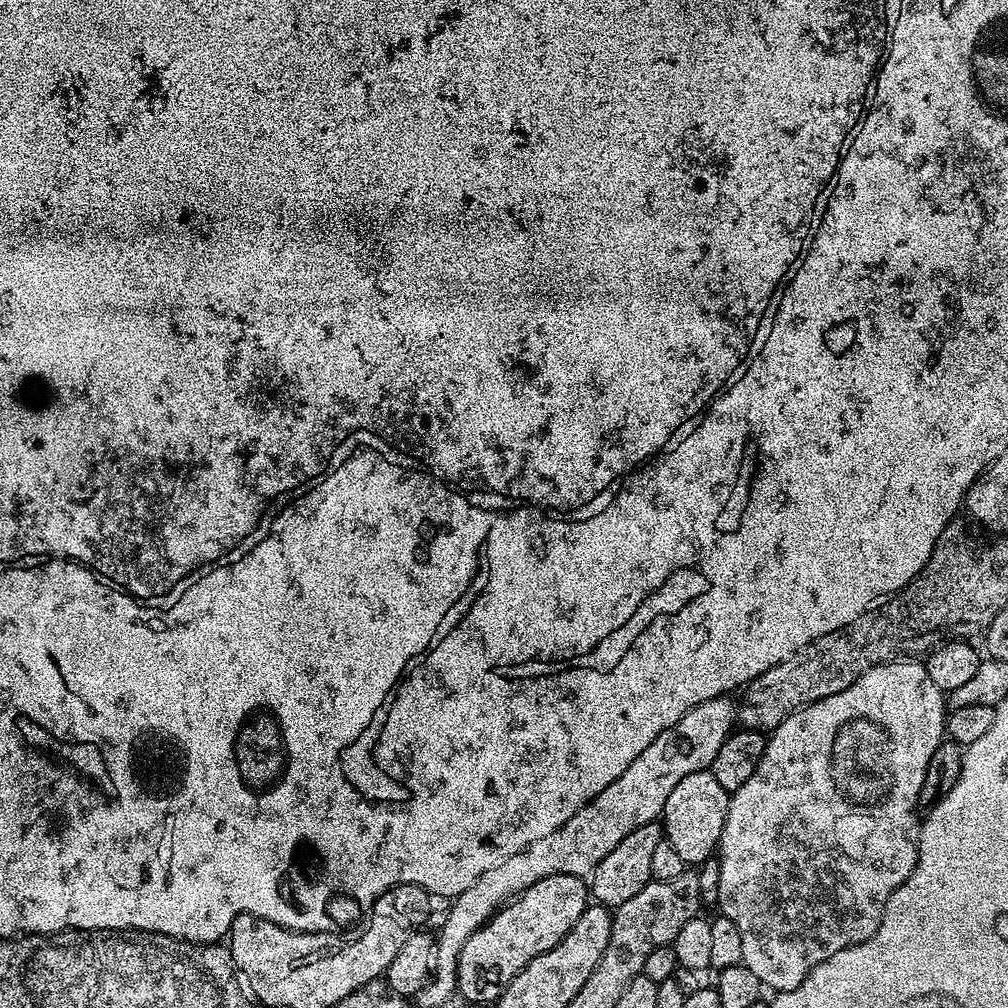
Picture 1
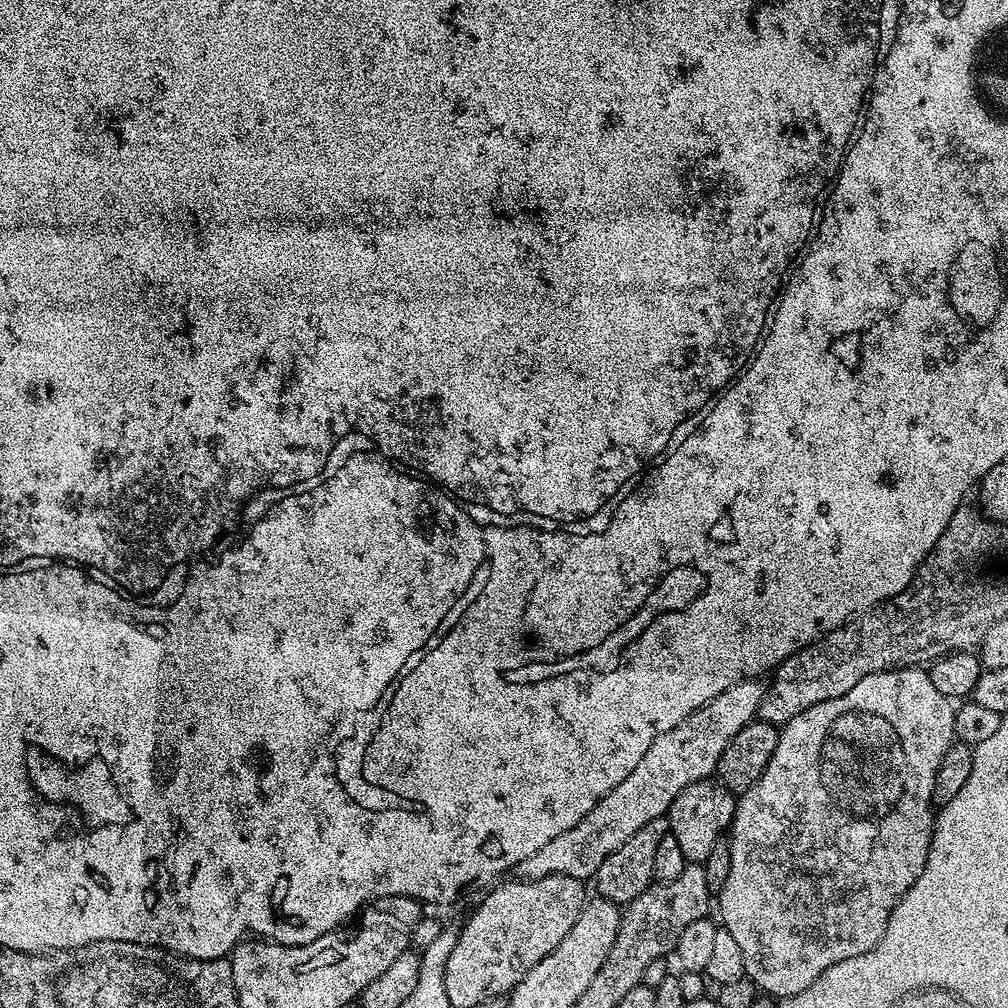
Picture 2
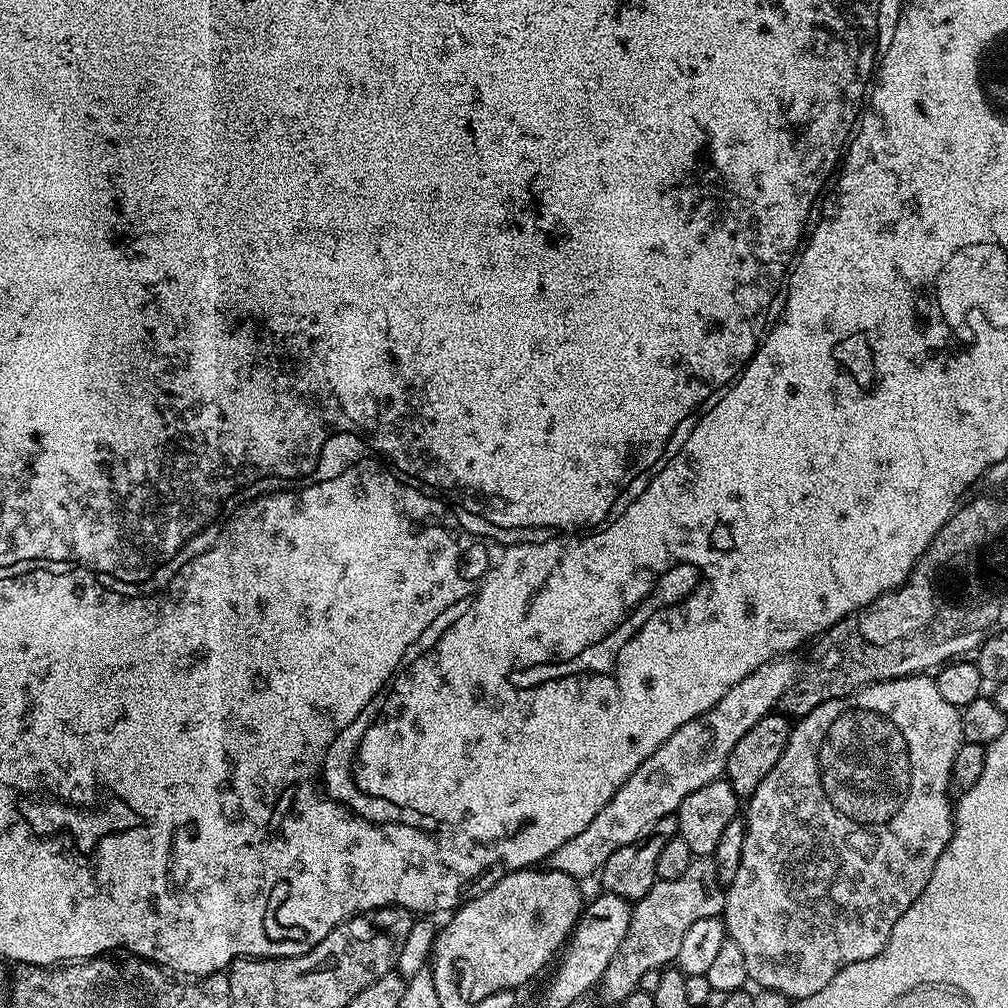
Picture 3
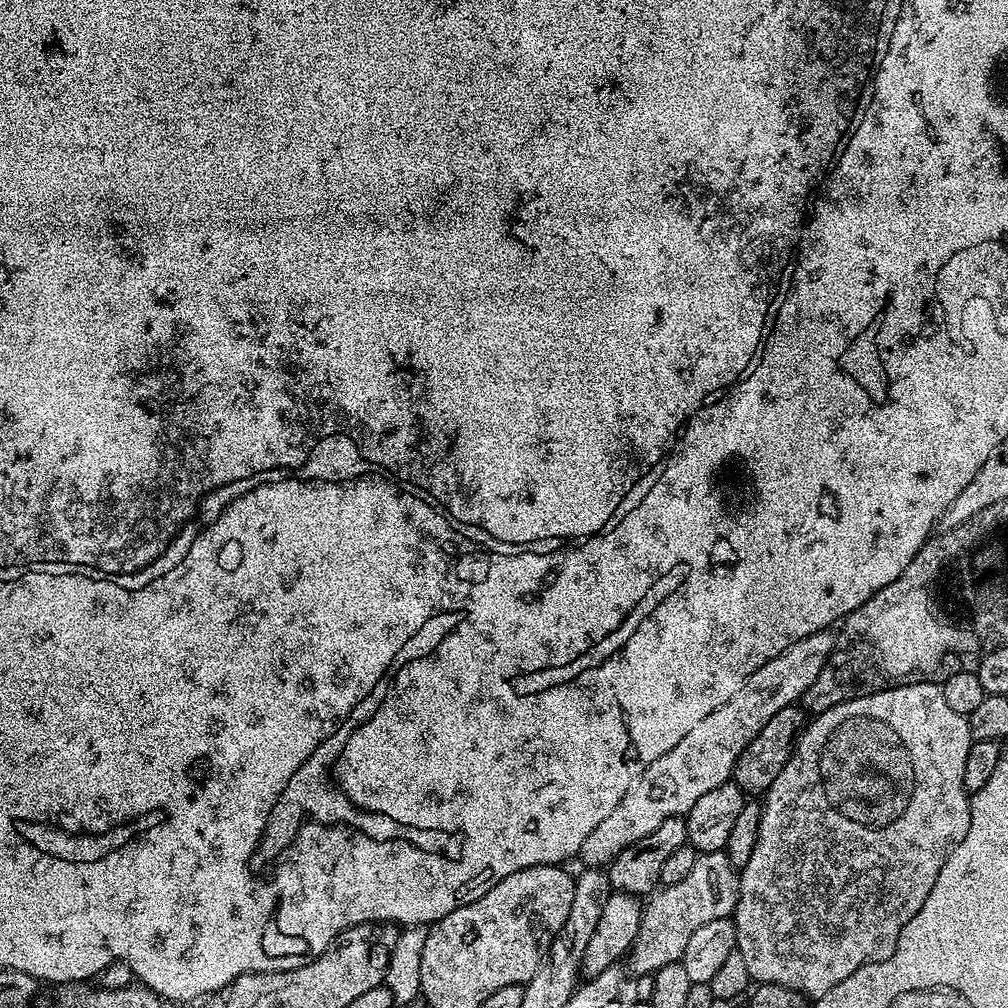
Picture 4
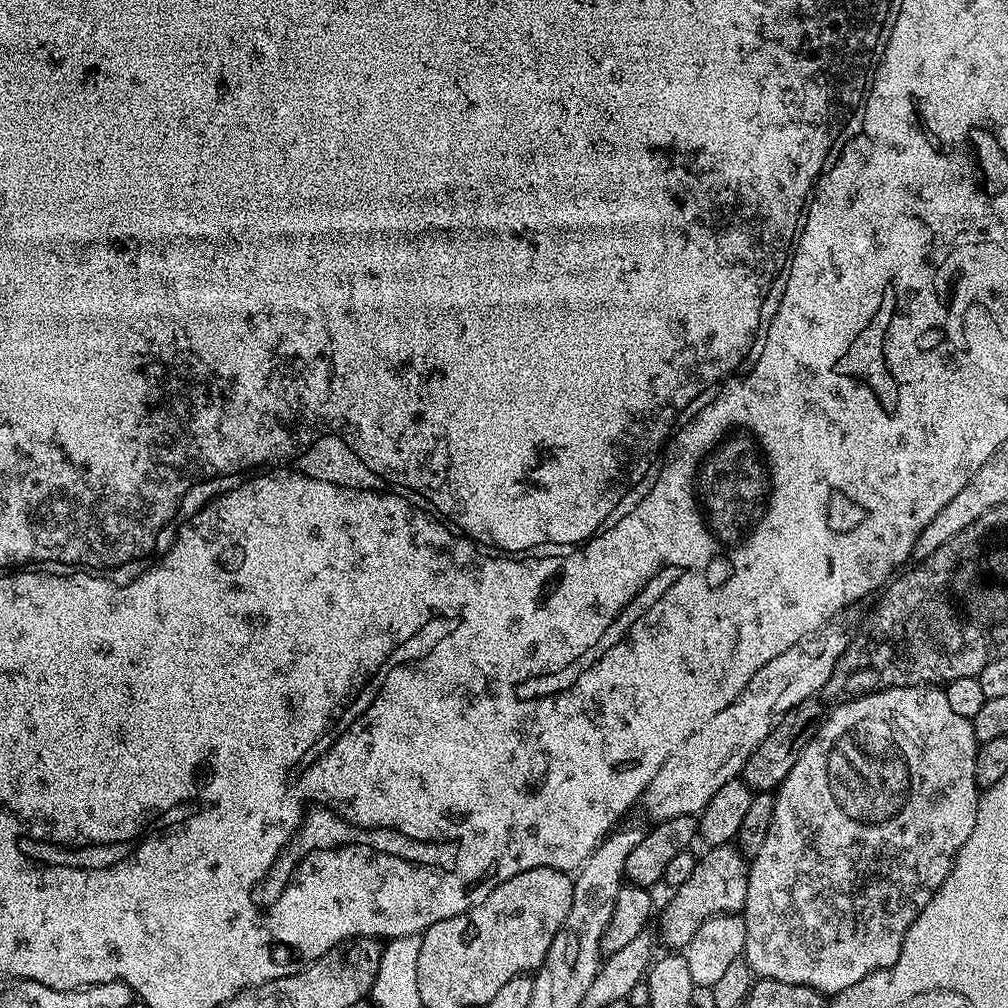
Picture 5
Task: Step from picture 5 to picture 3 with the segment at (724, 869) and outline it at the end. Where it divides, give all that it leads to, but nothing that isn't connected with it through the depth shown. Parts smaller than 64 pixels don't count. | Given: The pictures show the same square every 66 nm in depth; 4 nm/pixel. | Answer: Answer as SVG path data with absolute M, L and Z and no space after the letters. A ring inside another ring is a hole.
M711 858L693 859L690 870L682 878L657 880L656 885L641 900L632 904L630 926L618 954L610 958L604 976L600 979L598 993L606 1003L619 1006L631 992L637 991L642 974L671 965L682 947L686 930L702 918L720 916L724 911L726 888L721 884Z

